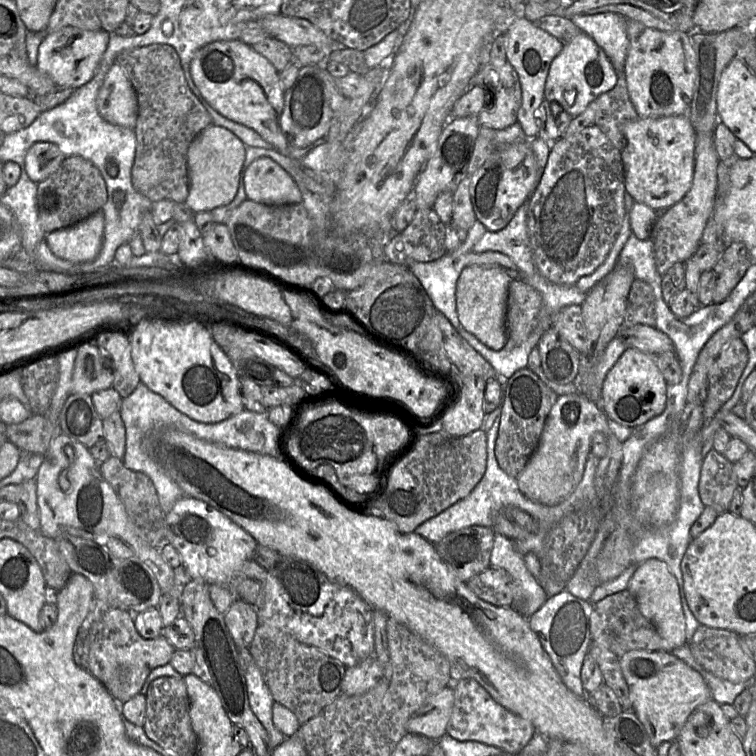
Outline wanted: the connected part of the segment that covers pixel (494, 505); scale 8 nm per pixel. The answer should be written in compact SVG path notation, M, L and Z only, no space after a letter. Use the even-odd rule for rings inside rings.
M500 416L492 427L486 432L487 436L487 463L485 473L465 498L451 505L438 515L428 519L416 527L414 533L424 537L431 543L440 542L449 533L467 528L470 526L491 526L495 521L496 514L504 507L517 507L528 513L537 523L538 528L550 528L559 522L564 515L574 509L581 507L599 507L599 499L595 488L595 473L597 461L591 452L586 462L583 477L575 491L564 501L554 506L547 506L527 498L519 489L517 479L509 476L498 464L495 456L495 444L500 426Z

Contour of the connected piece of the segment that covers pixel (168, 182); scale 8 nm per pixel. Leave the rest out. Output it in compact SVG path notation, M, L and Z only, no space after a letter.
M151 44L121 52L116 63L124 69L133 85L138 100L138 117L134 129L136 153L132 167L132 183L137 192L151 202L172 200L184 203L188 196L187 153L193 140L213 125L209 112L190 90L176 50L167 44Z

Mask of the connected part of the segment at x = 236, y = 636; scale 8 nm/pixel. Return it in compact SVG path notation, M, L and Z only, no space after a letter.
M236 598L224 614L224 621L236 647L249 647L258 626L256 608L248 602Z

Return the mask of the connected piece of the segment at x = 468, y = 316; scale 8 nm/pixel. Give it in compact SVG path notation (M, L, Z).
M477 265L466 266L457 280L456 310L461 327L493 350L502 349L507 342L505 319L510 282L503 270Z

